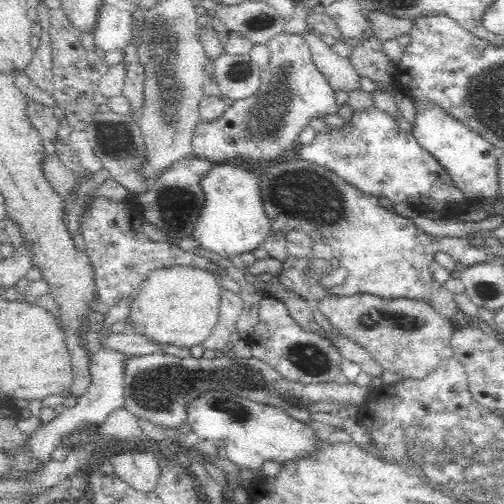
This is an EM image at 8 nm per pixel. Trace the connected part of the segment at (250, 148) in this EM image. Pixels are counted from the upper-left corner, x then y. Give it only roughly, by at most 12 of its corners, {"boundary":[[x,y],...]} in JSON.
{"boundary":[[281,33],[258,94],[199,124],[195,158],[259,174],[297,158],[335,91]]}

